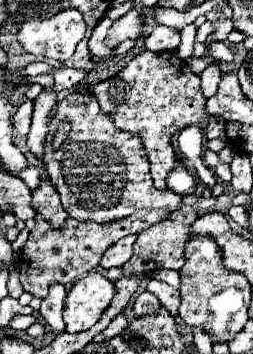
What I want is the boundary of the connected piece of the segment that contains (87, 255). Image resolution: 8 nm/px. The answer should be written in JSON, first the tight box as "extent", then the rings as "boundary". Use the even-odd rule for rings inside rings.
{"extent":[17,210,169,298],"boundary":[[[135,210],[131,216],[117,220],[117,222],[109,222],[109,224],[77,222],[77,220],[69,218],[63,230],[53,230],[45,220],[41,220],[37,216],[35,218],[37,224],[29,234],[29,242],[19,252],[19,262],[17,262],[19,280],[25,288],[25,292],[45,298],[45,294],[53,282],[69,284],[69,282],[83,278],[81,274],[91,272],[99,264],[103,252],[109,246],[113,246],[115,242],[119,242],[121,238],[125,238],[129,234],[139,234],[143,230],[147,230],[149,226],[159,224],[167,216],[169,216],[169,210]]]}

